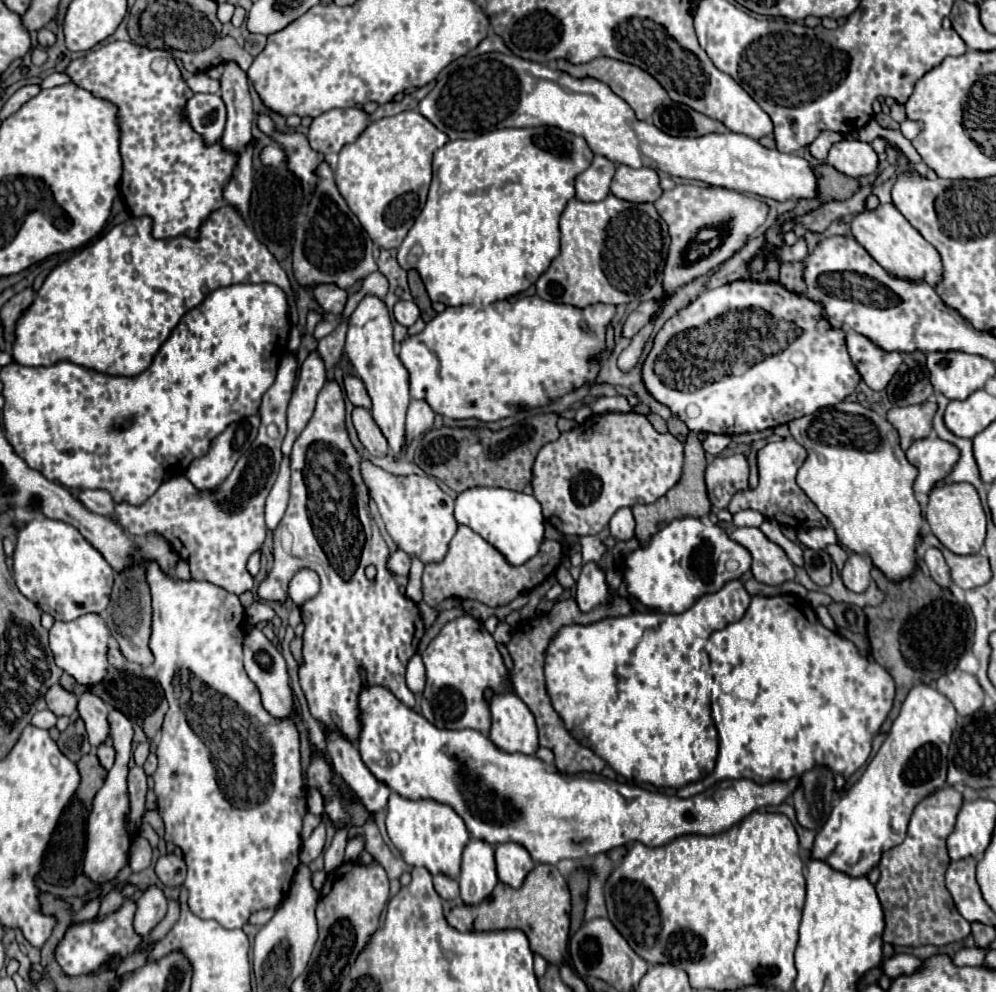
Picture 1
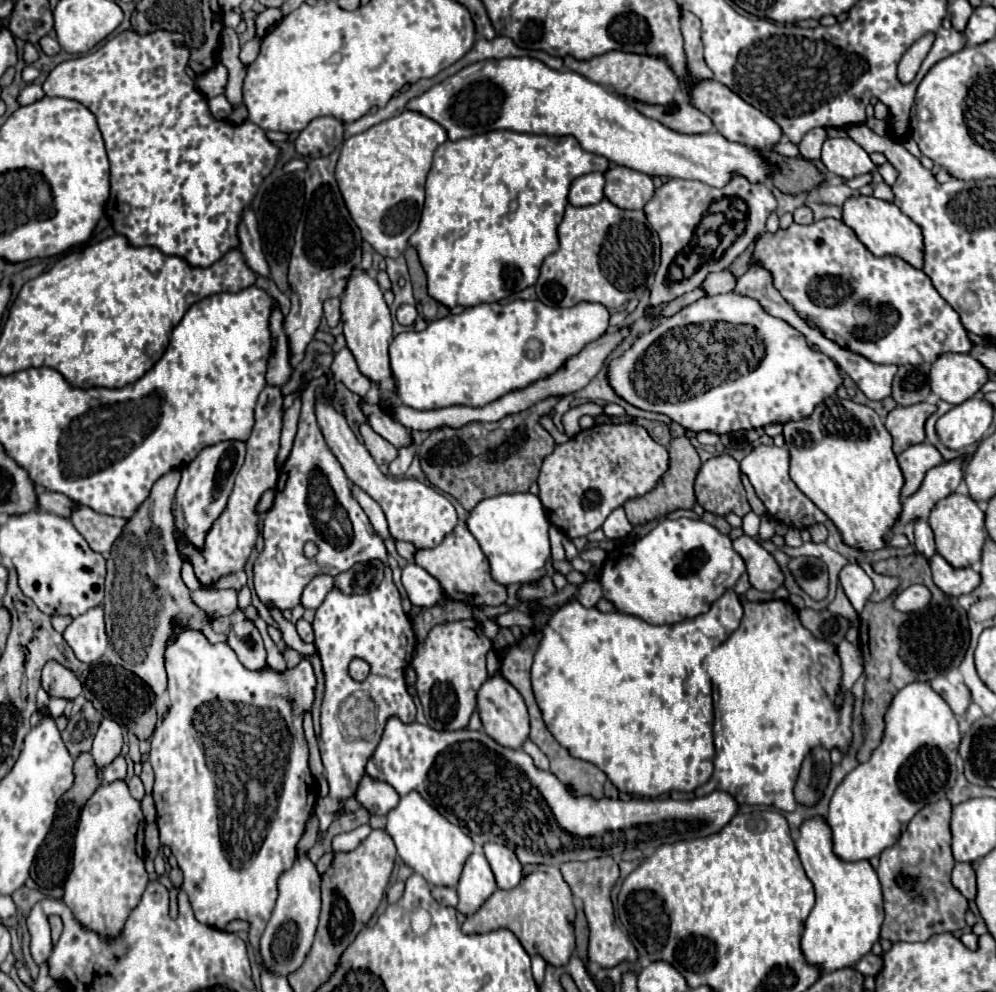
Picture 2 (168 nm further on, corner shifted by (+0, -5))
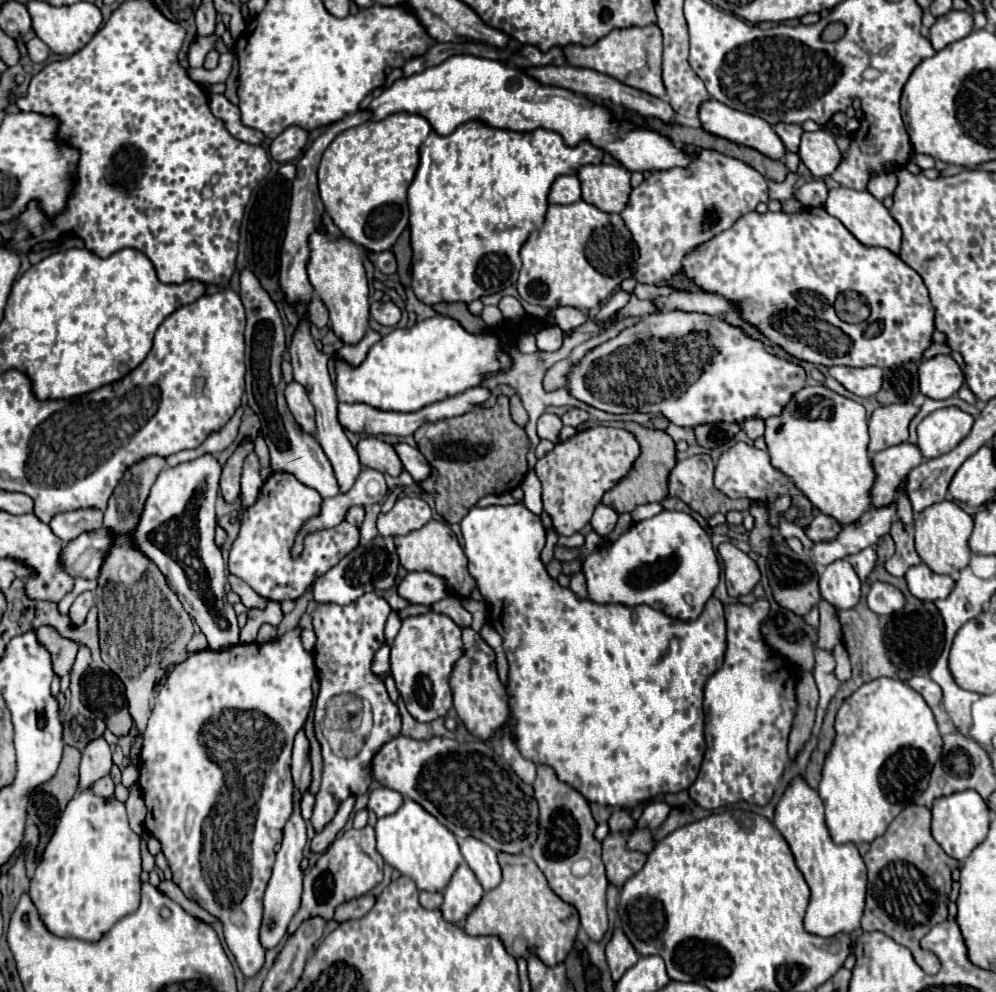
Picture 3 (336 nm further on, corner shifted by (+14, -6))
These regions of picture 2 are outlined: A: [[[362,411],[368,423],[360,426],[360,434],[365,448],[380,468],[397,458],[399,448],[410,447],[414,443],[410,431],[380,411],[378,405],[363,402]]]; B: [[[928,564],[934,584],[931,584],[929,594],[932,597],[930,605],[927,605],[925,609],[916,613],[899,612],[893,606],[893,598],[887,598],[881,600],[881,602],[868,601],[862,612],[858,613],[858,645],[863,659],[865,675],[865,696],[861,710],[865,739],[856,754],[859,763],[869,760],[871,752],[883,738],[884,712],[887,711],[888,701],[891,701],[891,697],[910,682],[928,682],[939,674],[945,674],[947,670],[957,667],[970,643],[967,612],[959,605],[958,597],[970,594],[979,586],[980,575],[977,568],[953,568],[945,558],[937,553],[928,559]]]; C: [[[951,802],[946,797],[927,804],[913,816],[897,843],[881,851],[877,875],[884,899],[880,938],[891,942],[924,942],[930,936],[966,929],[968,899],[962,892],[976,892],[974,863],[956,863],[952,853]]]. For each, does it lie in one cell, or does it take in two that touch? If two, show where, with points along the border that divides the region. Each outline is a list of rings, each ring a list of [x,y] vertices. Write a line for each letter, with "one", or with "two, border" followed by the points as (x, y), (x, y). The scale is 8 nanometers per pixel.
A: two, border (367, 423), (383, 437), (398, 448)
B: two, border (934, 582), (944, 593), (957, 597)
C: two, border (955, 862), (951, 870), (950, 880), (961, 892)

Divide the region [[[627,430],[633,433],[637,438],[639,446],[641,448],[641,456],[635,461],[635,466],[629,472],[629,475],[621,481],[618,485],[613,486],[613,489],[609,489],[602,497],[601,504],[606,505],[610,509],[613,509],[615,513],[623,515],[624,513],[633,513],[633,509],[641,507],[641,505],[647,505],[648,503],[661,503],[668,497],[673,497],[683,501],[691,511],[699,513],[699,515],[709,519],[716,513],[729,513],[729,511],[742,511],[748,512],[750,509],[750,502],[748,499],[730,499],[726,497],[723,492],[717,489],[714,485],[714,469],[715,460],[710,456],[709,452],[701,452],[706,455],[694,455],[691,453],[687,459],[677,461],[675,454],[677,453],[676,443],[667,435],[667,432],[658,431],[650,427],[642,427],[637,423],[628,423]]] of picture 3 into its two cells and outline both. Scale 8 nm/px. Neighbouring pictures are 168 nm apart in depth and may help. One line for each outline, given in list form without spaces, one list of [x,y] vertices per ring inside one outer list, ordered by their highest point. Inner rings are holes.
[[[628,423],[627,430],[633,433],[637,438],[641,448],[641,456],[635,461],[635,466],[629,472],[629,475],[618,485],[609,489],[602,497],[601,504],[613,509],[615,513],[623,515],[624,513],[633,513],[633,509],[647,505],[648,503],[661,503],[669,495],[669,475],[677,465],[676,443],[667,435],[667,432],[658,431],[650,427],[642,427],[637,423]]]
[[[701,452],[706,455],[694,455],[691,453],[687,459],[678,461],[669,475],[669,495],[683,501],[691,511],[709,519],[716,513],[729,513],[729,511],[748,512],[750,502],[748,499],[730,499],[714,485],[715,460],[709,452]]]

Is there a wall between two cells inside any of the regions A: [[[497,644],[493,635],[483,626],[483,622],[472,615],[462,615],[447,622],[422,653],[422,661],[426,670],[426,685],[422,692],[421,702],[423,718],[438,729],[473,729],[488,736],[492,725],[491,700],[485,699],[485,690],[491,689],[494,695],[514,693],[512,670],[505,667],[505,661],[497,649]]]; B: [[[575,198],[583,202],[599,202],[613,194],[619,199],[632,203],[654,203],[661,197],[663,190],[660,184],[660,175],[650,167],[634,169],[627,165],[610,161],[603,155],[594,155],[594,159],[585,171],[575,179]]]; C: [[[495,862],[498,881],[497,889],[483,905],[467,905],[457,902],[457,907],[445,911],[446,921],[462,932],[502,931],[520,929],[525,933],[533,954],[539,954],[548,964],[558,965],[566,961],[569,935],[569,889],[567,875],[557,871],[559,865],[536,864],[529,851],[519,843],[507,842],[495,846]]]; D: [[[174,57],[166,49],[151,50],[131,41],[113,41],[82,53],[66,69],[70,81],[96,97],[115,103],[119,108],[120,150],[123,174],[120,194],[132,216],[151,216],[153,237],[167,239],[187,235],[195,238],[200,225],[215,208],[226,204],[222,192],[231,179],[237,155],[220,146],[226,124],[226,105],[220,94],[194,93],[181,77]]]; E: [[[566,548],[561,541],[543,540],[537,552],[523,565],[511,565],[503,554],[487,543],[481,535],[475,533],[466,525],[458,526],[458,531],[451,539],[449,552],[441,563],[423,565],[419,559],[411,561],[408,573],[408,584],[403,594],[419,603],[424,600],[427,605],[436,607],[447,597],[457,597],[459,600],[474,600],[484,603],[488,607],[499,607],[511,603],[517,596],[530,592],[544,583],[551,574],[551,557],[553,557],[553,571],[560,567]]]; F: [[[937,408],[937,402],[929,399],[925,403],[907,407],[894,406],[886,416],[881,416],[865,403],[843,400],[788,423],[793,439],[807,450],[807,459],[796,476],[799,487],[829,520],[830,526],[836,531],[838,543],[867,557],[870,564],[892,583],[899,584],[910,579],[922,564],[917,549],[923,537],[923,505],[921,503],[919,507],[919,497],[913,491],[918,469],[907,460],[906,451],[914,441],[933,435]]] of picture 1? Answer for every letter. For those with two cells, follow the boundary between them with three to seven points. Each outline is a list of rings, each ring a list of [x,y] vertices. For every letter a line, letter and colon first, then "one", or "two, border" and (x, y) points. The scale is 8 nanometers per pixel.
A: one
B: two, border (617, 165), (609, 186), (611, 193)
C: two, border (536, 864), (517, 888), (507, 886)
D: two, border (194, 93), (183, 104), (184, 120), (205, 145), (213, 145), (219, 142)
E: two, border (423, 565), (421, 572), (423, 599)
F: two, border (886, 416), (886, 420), (898, 433), (899, 445), (905, 452)

